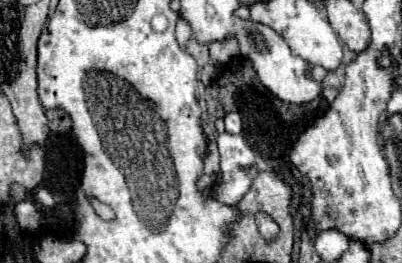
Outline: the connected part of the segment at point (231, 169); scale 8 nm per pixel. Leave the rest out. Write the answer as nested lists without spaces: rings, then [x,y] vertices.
[[[218,135],[218,149],[222,163],[214,195],[224,205],[236,205],[236,201],[248,191],[248,185],[254,181],[256,157],[242,135]]]

